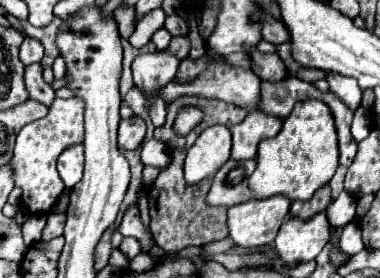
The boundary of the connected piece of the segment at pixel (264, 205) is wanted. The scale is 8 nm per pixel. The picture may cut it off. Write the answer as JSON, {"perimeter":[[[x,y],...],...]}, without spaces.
{"perimeter":[[[251,199],[247,203],[227,209],[229,237],[245,249],[255,249],[273,243],[285,215],[289,213],[289,199]]]}

